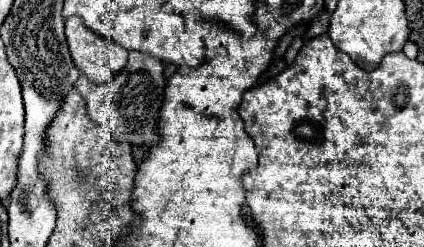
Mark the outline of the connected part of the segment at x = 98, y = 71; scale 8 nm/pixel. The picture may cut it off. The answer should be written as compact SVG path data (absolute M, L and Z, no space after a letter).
M70 17L66 21L66 39L74 65L96 85L110 81L128 61L128 51L122 49L122 45L98 37L98 33L90 31L80 17Z

